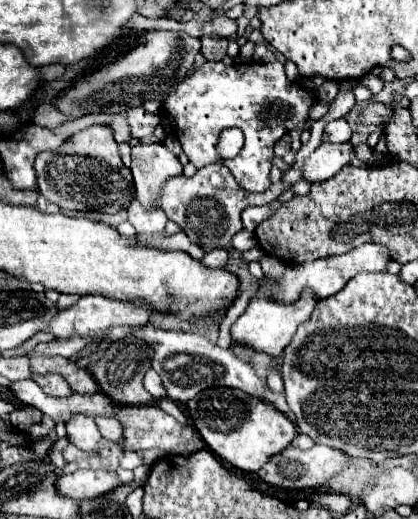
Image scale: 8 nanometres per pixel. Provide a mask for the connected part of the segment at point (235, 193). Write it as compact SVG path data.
M212 163L198 169L194 177L184 177L184 175L172 177L162 189L162 209L170 221L180 225L180 229L188 235L192 243L202 245L208 251L210 245L206 241L214 241L212 243L214 247L222 247L230 251L232 249L230 241L234 233L242 231L240 213L250 205L268 205L284 191L292 191L294 195L306 195L310 191L310 183L298 181L286 187L282 181L278 181L278 183L272 183L272 187L264 193L250 193L236 183L228 167L224 167L222 163Z

